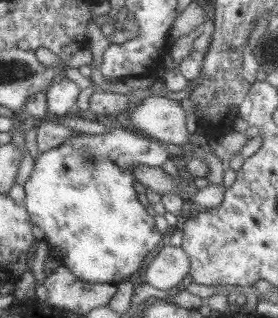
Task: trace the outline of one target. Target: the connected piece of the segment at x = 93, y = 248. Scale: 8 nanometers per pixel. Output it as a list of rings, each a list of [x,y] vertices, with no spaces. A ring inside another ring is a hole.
[[[117,127],[107,129],[99,135],[78,134],[35,157],[32,174],[24,185],[24,206],[44,233],[43,239],[49,248],[48,255],[58,265],[67,267],[73,275],[89,283],[119,285],[125,281],[134,282],[143,258],[155,249],[162,234],[155,228],[153,216],[145,212],[136,198],[131,169],[137,165],[161,167],[167,159],[172,159],[169,151],[161,144],[139,132]]]

